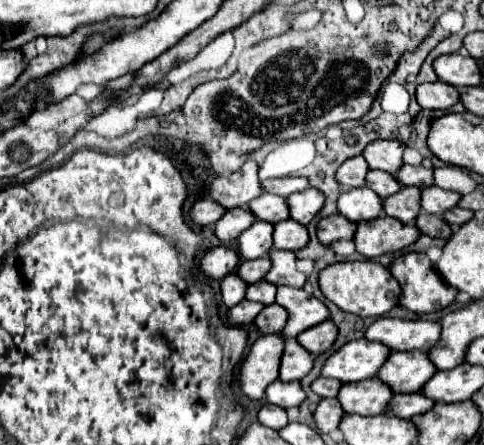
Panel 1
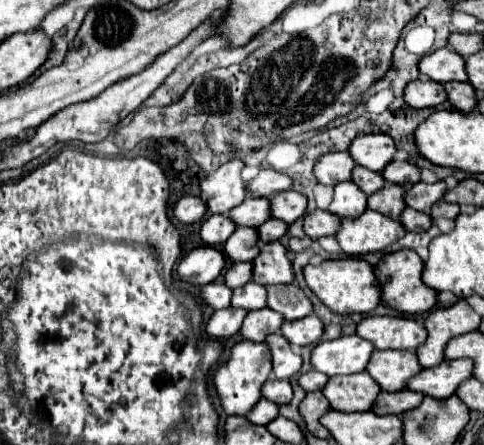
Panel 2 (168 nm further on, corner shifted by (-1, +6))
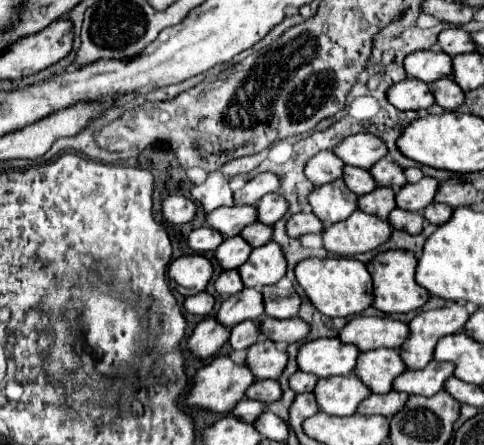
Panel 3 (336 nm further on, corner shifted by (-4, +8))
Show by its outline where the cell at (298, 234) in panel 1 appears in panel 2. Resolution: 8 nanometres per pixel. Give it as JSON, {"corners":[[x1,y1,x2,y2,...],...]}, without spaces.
{"corners":[[269,220,269,222,263,222,259,228,257,228,257,234,259,234,259,240,261,242,275,242,279,240,283,234,287,232,287,224,285,222,277,222,277,220]]}

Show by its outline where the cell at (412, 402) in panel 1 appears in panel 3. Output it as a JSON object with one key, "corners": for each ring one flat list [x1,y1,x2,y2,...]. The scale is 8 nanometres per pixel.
{"corners":[[388,392,388,394,370,394,360,406,358,406,358,414,382,414,392,418,396,412,400,412,400,408,404,408,408,400,408,394,404,392]]}

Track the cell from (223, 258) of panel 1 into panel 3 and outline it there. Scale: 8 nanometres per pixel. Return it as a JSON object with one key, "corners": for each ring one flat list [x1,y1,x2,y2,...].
{"corners":[[188,254,174,260,168,268,170,284,182,296,194,296,206,288,214,274,212,262,202,254]]}

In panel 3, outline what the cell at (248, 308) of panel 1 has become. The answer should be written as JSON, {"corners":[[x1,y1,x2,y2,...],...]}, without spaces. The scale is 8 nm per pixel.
{"corners":[[204,318,188,338,188,348,198,358,208,358,228,342,230,330,232,328,224,328,224,324,220,324,216,318]]}

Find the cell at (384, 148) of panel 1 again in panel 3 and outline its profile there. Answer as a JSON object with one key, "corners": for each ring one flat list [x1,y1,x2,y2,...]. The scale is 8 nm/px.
{"corners":[[362,132,348,136,342,144,334,148,334,152,344,160,344,164,368,170,372,168,372,164,376,164,380,158,388,154,388,148,384,148,384,140,380,140,378,136]]}

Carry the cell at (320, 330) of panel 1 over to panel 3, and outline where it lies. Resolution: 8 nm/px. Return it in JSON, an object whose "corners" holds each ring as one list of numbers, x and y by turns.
{"corners":[[264,316,260,320,260,330,264,336,268,336,274,342,292,344,304,340,304,336,308,334,308,324,304,324,304,320,300,320,298,316,292,320,272,320]]}

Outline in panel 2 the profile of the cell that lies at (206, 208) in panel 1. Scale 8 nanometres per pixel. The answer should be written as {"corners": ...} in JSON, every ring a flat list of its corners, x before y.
{"corners":[[183,196,181,200,175,202,173,214,183,224,199,222,205,214,205,202,201,202,201,198,197,198,197,196]]}

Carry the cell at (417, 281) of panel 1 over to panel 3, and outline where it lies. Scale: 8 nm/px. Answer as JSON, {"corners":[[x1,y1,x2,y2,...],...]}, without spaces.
{"corners":[[406,250,380,252,366,266,374,280,374,308,388,312,388,314,402,314,402,312,418,310,428,302,428,298,430,298,428,290,422,288,414,280,414,272,418,266,418,258,414,252,406,252]]}

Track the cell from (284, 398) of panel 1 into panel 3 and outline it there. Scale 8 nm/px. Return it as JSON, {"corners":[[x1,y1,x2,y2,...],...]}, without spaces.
{"corners":[[256,380,248,388,246,396,252,398,252,400,262,400,266,404,272,404,272,402,282,398,282,388,280,388,280,384,276,380]]}

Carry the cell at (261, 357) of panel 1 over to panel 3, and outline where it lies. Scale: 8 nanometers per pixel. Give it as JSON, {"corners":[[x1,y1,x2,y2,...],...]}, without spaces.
{"corners":[[218,356,204,368,200,368,194,376,194,386,186,396,186,404,198,410,212,410,228,414,232,412,234,404,246,398,246,388,250,388,256,382,252,372,248,372,248,364,238,364,230,356]]}

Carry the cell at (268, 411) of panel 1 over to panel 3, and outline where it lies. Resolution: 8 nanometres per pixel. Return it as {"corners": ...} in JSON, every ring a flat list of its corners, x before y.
{"corners":[[246,398,246,400,242,400,240,404,236,404,236,408,232,410,232,414,234,414,236,418,248,422,248,424,254,424,256,418,260,416,260,412,264,412,264,408,266,408,266,404,260,404,258,400,248,400,248,398]]}

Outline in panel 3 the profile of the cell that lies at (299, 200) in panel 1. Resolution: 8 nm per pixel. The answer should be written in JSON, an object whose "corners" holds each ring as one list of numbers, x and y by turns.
{"corners":[[272,192,268,196,262,196,256,208,258,208,258,222,272,226,288,212,288,202,284,200,284,196,280,196,280,192]]}

